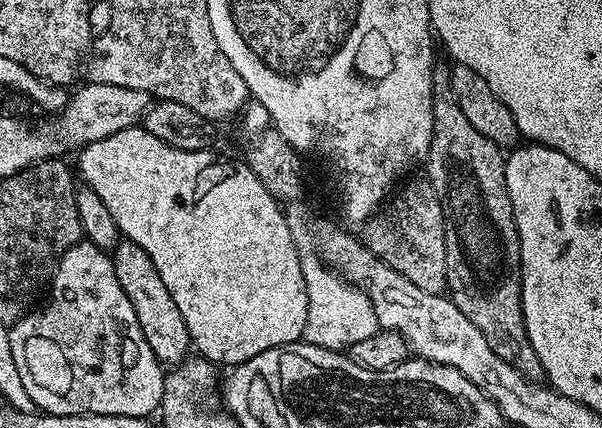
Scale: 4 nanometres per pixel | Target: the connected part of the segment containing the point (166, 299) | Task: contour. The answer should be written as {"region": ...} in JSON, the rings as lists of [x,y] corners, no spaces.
{"region":[[[127,239],[118,240],[110,256],[114,275],[118,275],[118,283],[122,291],[126,291],[126,299],[130,299],[130,307],[134,307],[138,327],[142,327],[142,335],[146,335],[146,343],[150,343],[150,351],[154,351],[154,355],[165,367],[179,365],[190,353],[188,328],[186,319],[182,319],[182,311],[178,311],[178,303],[174,303],[170,291],[166,291],[166,283],[162,283],[162,275],[158,275],[158,267],[150,263],[150,255],[146,255],[142,247]]]}

